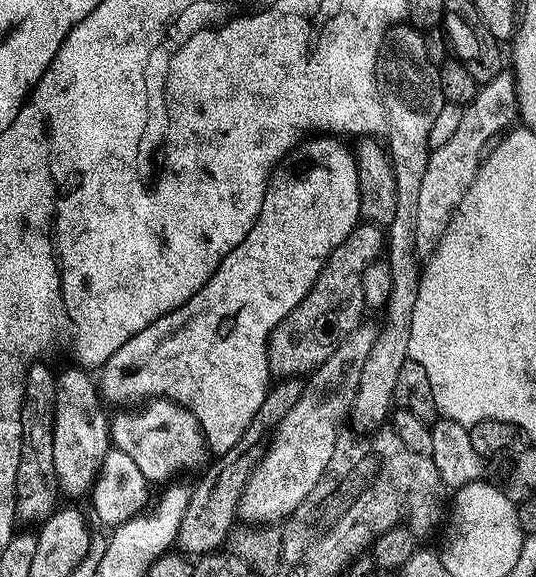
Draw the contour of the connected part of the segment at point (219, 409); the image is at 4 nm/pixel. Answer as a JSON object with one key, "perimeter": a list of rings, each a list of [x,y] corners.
{"perimeter":[[[314,135],[295,145],[282,158],[281,167],[275,168],[274,172],[270,174],[264,203],[260,207],[258,218],[254,220],[254,226],[248,231],[248,235],[244,235],[241,243],[218,264],[216,271],[208,279],[208,283],[204,283],[204,287],[200,287],[200,291],[196,291],[196,295],[192,295],[192,299],[185,301],[179,309],[174,309],[168,315],[164,315],[148,327],[144,327],[144,331],[132,335],[132,339],[128,339],[128,343],[124,343],[124,347],[120,347],[120,351],[116,351],[113,358],[106,362],[101,370],[101,373],[103,372],[101,384],[104,386],[104,390],[100,397],[103,402],[108,403],[110,400],[112,404],[118,405],[114,407],[126,407],[129,406],[126,405],[129,401],[134,401],[137,397],[174,401],[177,405],[182,405],[188,411],[192,411],[192,415],[196,415],[196,419],[202,425],[202,432],[206,435],[206,444],[215,454],[221,455],[227,453],[229,449],[239,448],[244,431],[252,423],[256,411],[260,411],[260,403],[264,403],[266,390],[272,384],[272,374],[266,355],[266,341],[270,338],[270,333],[286,318],[286,313],[292,311],[292,307],[296,307],[300,303],[300,299],[304,299],[304,295],[308,295],[308,291],[314,286],[314,281],[320,275],[326,258],[337,245],[344,243],[344,239],[348,239],[350,232],[360,224],[362,204],[358,194],[358,164],[351,150],[349,153],[338,141],[341,140],[334,135]]]}

